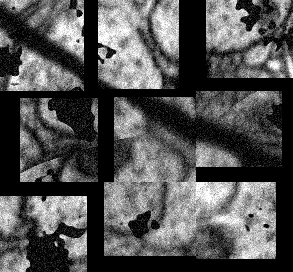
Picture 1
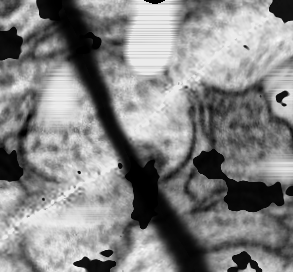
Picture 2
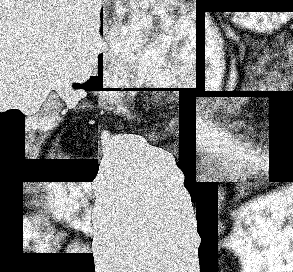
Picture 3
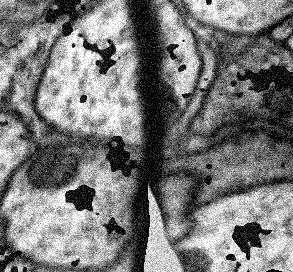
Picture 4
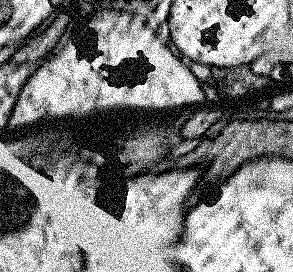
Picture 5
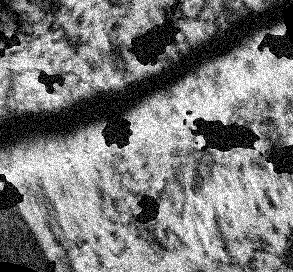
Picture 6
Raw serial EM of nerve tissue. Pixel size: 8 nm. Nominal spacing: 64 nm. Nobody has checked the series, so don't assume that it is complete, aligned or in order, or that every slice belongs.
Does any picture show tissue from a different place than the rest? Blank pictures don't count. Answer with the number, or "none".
6

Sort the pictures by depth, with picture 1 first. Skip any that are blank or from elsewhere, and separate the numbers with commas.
1, 5, 4, 3, 2

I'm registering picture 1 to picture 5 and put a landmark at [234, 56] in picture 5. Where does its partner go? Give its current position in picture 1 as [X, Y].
[234, 45]

